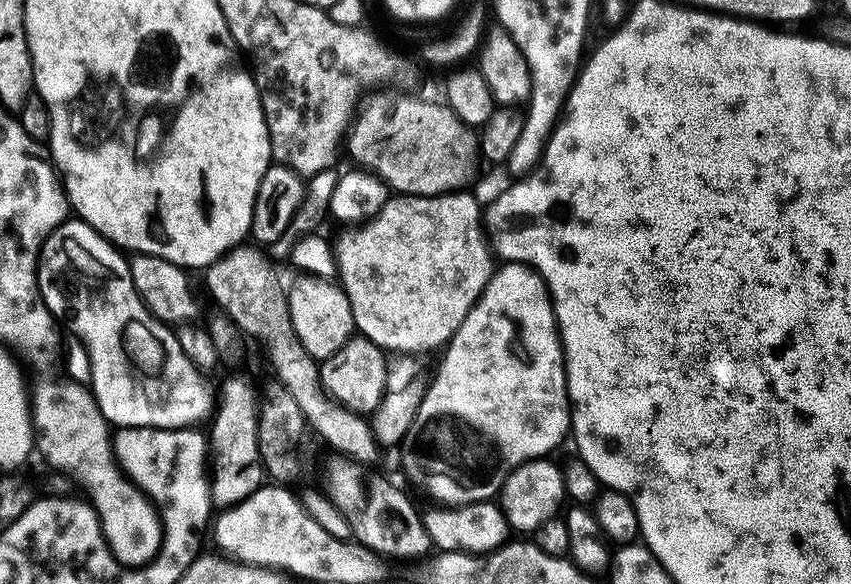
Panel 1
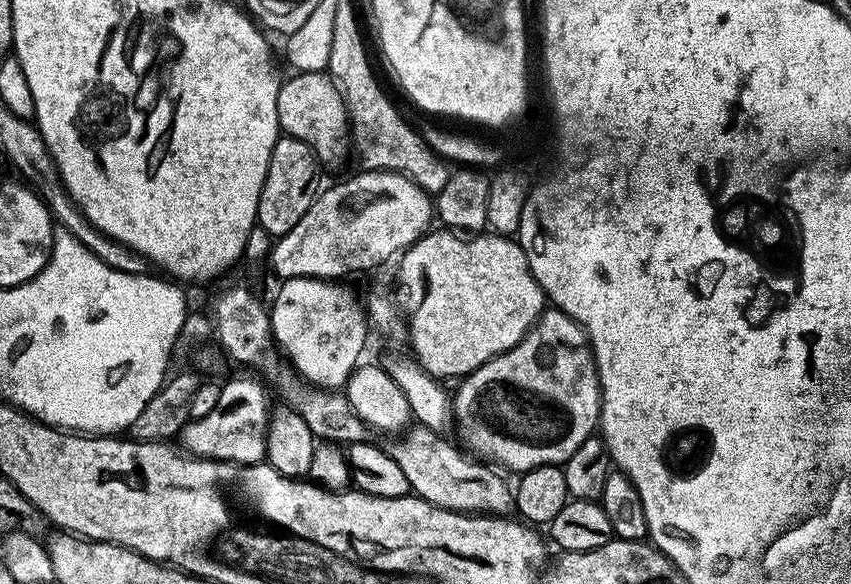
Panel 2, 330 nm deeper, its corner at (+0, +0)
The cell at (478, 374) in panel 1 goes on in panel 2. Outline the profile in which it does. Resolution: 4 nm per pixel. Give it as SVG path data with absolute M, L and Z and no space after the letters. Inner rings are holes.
M555 306L539 313L536 323L529 328L528 333L521 336L517 344L512 345L510 350L497 354L492 360L483 361L479 368L473 368L470 375L463 377L459 384L460 389L454 392L454 408L459 419L460 416L464 419L469 434L480 443L482 451L493 456L497 460L497 465L505 464L506 467L513 468L516 474L526 473L531 468L543 464L563 465L564 461L570 458L570 454L574 454L574 450L578 450L578 446L582 446L582 442L597 431L600 423L600 376L596 373L596 360L592 356L592 345L588 343L588 333L579 322L571 320Z

